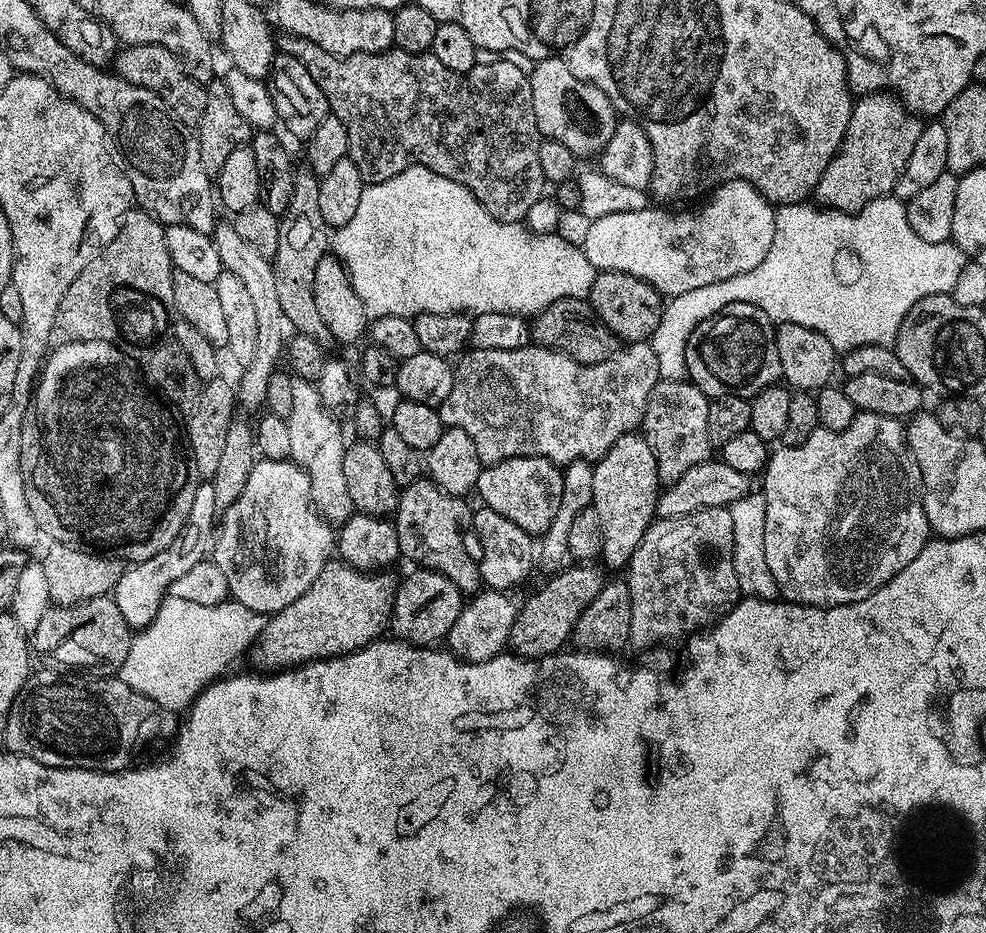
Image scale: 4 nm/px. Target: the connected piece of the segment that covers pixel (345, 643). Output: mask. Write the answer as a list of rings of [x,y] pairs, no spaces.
[[[339,558],[327,560],[322,566],[322,570],[318,573],[318,578],[314,578],[314,582],[310,582],[310,590],[306,590],[306,594],[302,594],[302,598],[298,598],[298,602],[290,602],[290,606],[283,608],[281,612],[268,616],[268,624],[262,630],[262,634],[256,639],[255,644],[250,649],[250,657],[252,656],[253,669],[263,670],[265,673],[271,674],[286,668],[295,668],[297,664],[306,664],[310,660],[325,660],[331,656],[345,656],[351,652],[357,652],[360,648],[364,648],[367,644],[373,644],[375,640],[381,639],[385,635],[386,629],[389,627],[392,619],[392,607],[394,606],[394,598],[398,587],[397,577],[392,577],[393,573],[388,570],[368,571],[358,568],[351,568],[349,564],[344,563]]]

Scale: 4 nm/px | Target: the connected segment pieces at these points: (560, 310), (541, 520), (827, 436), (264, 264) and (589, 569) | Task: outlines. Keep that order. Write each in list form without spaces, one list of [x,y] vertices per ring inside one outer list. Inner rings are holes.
[[[587,299],[559,300],[546,306],[546,310],[537,312],[531,317],[530,336],[539,347],[552,348],[556,352],[574,358],[574,362],[583,364],[606,362],[614,358],[614,354],[622,347],[620,339],[610,330],[610,326],[600,321]]]
[[[519,456],[503,460],[497,464],[481,467],[475,491],[480,492],[483,507],[498,510],[505,518],[510,518],[514,526],[522,526],[533,538],[543,536],[558,514],[558,502],[562,502],[562,482],[564,473],[546,458]]]
[[[857,412],[854,422],[846,426],[846,430],[826,430],[818,427],[798,446],[789,448],[780,446],[768,457],[768,464],[764,467],[762,479],[762,491],[766,498],[766,566],[770,566],[770,574],[774,574],[774,582],[778,582],[780,596],[787,603],[804,604],[808,608],[833,608],[843,604],[854,604],[870,598],[870,594],[880,591],[882,586],[894,578],[902,570],[918,558],[922,546],[930,542],[930,529],[926,510],[924,509],[924,483],[922,482],[922,470],[918,470],[918,462],[908,445],[908,434],[905,425],[899,420],[883,416],[882,414],[870,414],[869,412]]]
[[[230,222],[217,223],[216,229],[211,232],[214,246],[218,246],[218,258],[222,258],[222,266],[225,272],[234,274],[246,286],[247,292],[254,306],[256,321],[258,321],[258,343],[254,350],[254,358],[250,358],[248,364],[243,365],[240,376],[240,384],[235,385],[236,399],[239,407],[261,408],[265,407],[266,382],[270,382],[270,374],[277,371],[276,356],[283,357],[286,345],[290,339],[290,325],[286,314],[282,314],[282,306],[278,302],[278,293],[274,290],[274,270],[269,257],[258,254],[250,242],[243,240],[238,235],[238,230]]]
[[[576,562],[549,575],[548,581],[525,604],[519,605],[508,639],[508,648],[515,655],[536,660],[540,656],[550,656],[553,652],[561,651],[571,641],[574,626],[578,618],[582,618],[582,610],[586,610],[586,606],[598,598],[604,585],[605,569],[596,566],[592,562]]]

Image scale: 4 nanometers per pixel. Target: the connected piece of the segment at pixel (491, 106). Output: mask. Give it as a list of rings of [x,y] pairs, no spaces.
[[[287,34],[279,37],[278,48],[283,55],[298,58],[298,62],[302,62],[302,66],[306,66],[306,70],[310,70],[310,78],[314,78],[314,82],[318,82],[318,90],[322,90],[322,94],[326,94],[329,113],[337,116],[346,126],[346,134],[348,135],[347,159],[352,160],[354,166],[358,166],[358,174],[362,174],[365,185],[386,182],[390,178],[394,178],[394,174],[417,164],[466,186],[472,191],[474,198],[478,198],[478,202],[482,202],[482,206],[491,216],[507,224],[523,221],[528,215],[530,206],[534,206],[534,202],[538,202],[545,195],[546,181],[542,174],[542,162],[538,162],[538,146],[542,137],[538,130],[538,122],[534,118],[534,102],[528,81],[529,76],[522,74],[522,70],[518,70],[518,66],[501,59],[489,64],[475,64],[469,72],[451,72],[446,70],[446,66],[442,66],[442,62],[438,62],[438,58],[432,56],[431,51],[407,52],[395,46],[387,48],[384,52],[363,52],[349,56],[335,56],[322,50],[322,46],[314,46],[314,42],[306,42],[306,38]]]

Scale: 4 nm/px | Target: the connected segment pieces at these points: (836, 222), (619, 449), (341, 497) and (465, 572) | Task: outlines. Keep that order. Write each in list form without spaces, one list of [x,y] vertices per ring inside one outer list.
[[[895,195],[878,198],[866,205],[860,212],[838,212],[831,208],[817,206],[812,202],[781,204],[776,208],[774,242],[770,242],[770,246],[786,246],[786,270],[788,270],[788,276],[782,276],[782,278],[786,278],[784,288],[780,288],[782,292],[780,294],[772,294],[772,296],[764,296],[760,300],[762,302],[762,307],[760,308],[777,325],[797,324],[798,326],[810,326],[810,330],[818,330],[823,336],[830,338],[830,346],[834,346],[834,350],[838,354],[849,352],[858,346],[870,346],[871,344],[895,345],[896,335],[906,318],[906,314],[914,305],[922,302],[922,298],[943,296],[951,293],[954,282],[958,282],[958,274],[962,274],[966,263],[966,253],[957,244],[951,242],[946,244],[925,242],[924,239],[918,238],[918,234],[914,234],[914,230],[910,226],[910,218],[908,217],[905,201],[897,200]]]
[[[628,432],[594,464],[594,498],[592,507],[598,510],[598,526],[602,526],[602,550],[599,559],[605,569],[627,569],[638,542],[654,523],[656,501],[660,499],[662,485],[654,450],[650,450],[643,435]]]
[[[296,378],[292,385],[292,409],[286,418],[290,426],[290,459],[308,476],[312,507],[325,520],[339,526],[349,520],[354,511],[342,471],[346,439],[340,429],[341,421],[322,406],[322,394],[318,394],[313,381]]]
[[[421,478],[413,482],[412,484],[405,484],[403,485],[401,494],[400,494],[400,501],[398,502],[398,506],[396,507],[396,511],[394,513],[394,523],[396,525],[396,533],[398,534],[398,546],[400,547],[400,555],[406,561],[413,560],[413,565],[419,566],[421,568],[431,568],[433,572],[437,572],[438,574],[442,574],[446,578],[450,578],[450,582],[454,582],[454,586],[458,586],[458,590],[465,594],[475,594],[481,591],[482,588],[482,581],[480,578],[480,565],[478,563],[477,557],[475,555],[472,556],[468,553],[468,548],[464,545],[464,528],[466,532],[466,525],[469,523],[470,520],[470,508],[467,508],[464,505],[465,501],[458,496],[452,496],[446,490],[442,490],[436,484],[433,484],[431,479],[428,478]]]

